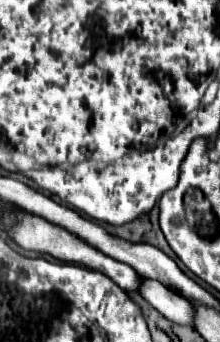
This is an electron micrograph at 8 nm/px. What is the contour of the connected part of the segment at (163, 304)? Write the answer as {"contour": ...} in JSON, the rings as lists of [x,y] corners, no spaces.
{"contour":[[[141,278],[141,288],[139,294],[155,308],[159,310],[165,318],[177,322],[177,324],[185,324],[185,326],[193,326],[193,308],[191,304],[177,292],[173,292],[171,288],[165,288],[161,282],[151,280],[151,278]]]}

